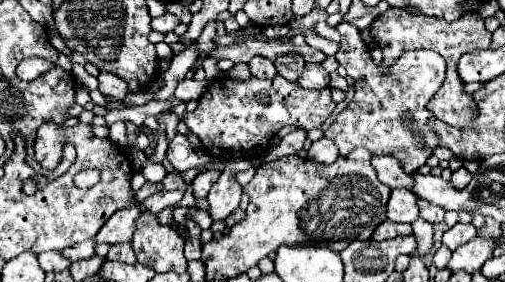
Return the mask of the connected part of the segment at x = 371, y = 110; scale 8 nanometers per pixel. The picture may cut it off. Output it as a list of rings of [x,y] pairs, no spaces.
[[[343,21],[335,29],[341,35],[341,47],[335,59],[347,69],[347,75],[355,79],[355,97],[335,117],[331,127],[325,131],[325,137],[337,145],[341,155],[349,155],[355,147],[367,147],[373,155],[395,157],[407,173],[413,173],[417,167],[425,165],[427,157],[431,157],[433,149],[439,145],[439,139],[435,139],[427,127],[427,119],[431,117],[427,103],[443,85],[443,57],[425,49],[407,51],[393,63],[391,73],[383,75],[383,67],[371,61],[371,53],[361,41],[355,25]]]

